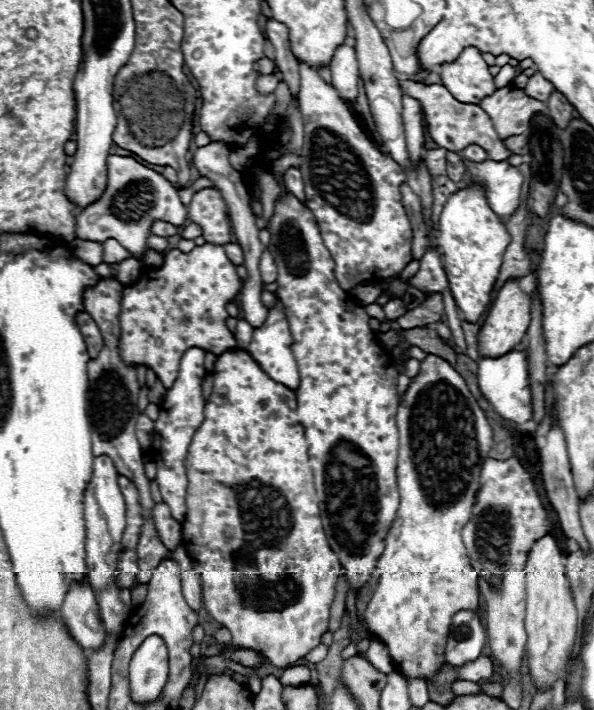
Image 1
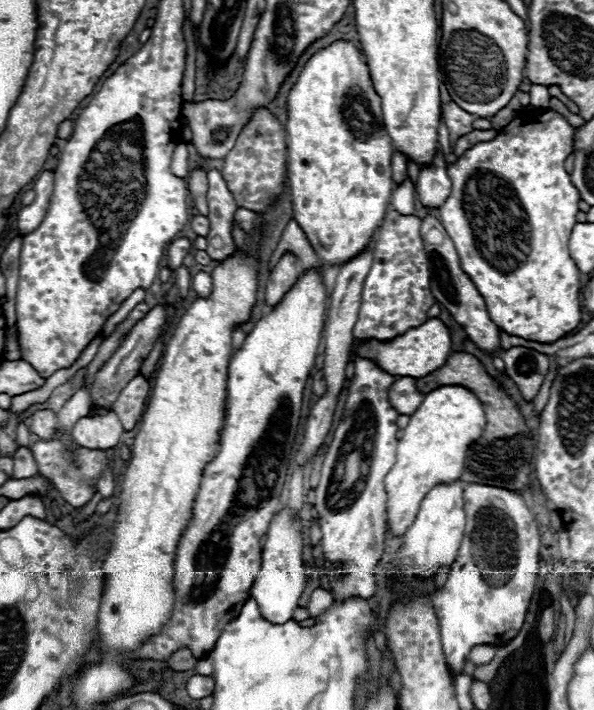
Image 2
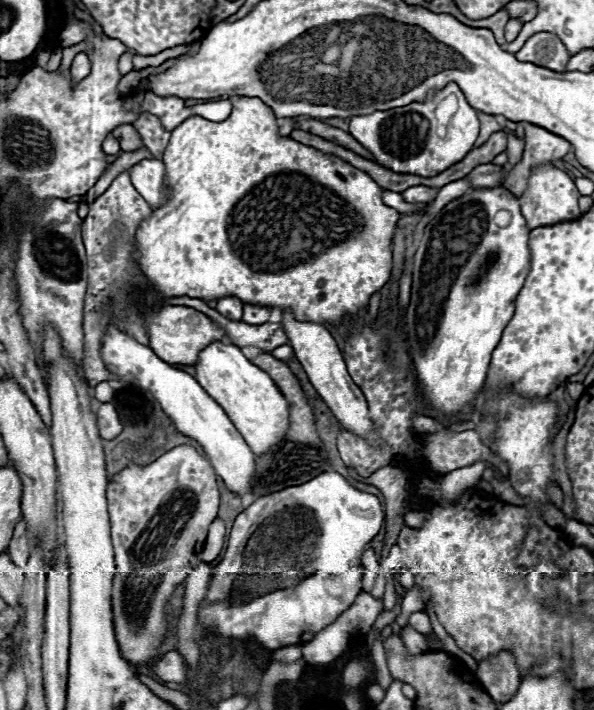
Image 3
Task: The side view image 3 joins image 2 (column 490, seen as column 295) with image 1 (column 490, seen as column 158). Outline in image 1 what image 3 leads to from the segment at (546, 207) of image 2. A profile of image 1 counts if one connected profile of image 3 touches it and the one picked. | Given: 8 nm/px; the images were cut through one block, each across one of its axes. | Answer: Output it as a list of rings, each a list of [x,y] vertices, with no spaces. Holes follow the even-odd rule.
[[[468,182],[466,188],[454,192],[442,214],[440,214],[440,236],[436,244],[442,248],[444,264],[456,266],[458,272],[446,272],[450,292],[456,300],[456,306],[462,310],[464,318],[470,322],[478,322],[490,304],[490,294],[494,290],[494,282],[502,268],[502,258],[506,246],[510,244],[510,234],[496,216],[486,200],[486,190],[480,184]]]

